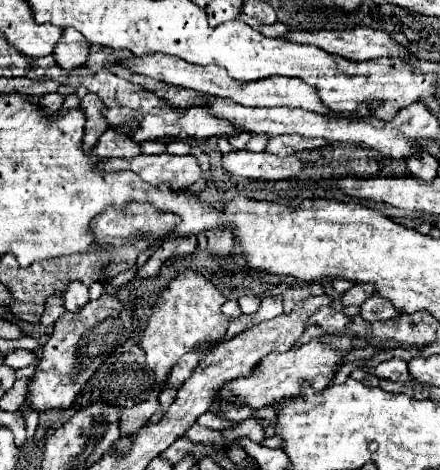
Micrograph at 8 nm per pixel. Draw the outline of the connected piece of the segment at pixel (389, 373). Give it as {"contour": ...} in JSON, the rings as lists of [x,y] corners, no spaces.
{"contour":[[[392,357],[392,359],[380,363],[378,367],[366,369],[366,371],[374,373],[374,375],[378,375],[382,379],[390,379],[390,381],[412,381],[412,375],[408,371],[408,363],[404,359],[400,359],[400,357]]]}

